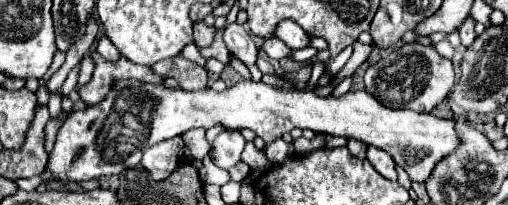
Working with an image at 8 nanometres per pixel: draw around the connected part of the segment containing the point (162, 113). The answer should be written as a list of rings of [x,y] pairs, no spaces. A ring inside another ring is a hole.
[[[121,80],[115,84],[115,88],[107,94],[107,98],[101,104],[87,106],[85,110],[71,112],[63,126],[57,132],[57,146],[49,154],[47,162],[47,172],[55,180],[71,180],[71,182],[85,182],[91,178],[101,178],[101,176],[111,176],[111,174],[121,174],[127,168],[133,168],[139,164],[139,158],[143,158],[143,150],[159,144],[161,140],[179,136],[191,128],[211,128],[215,124],[223,124],[227,130],[239,130],[239,128],[249,128],[257,136],[265,140],[265,144],[271,144],[283,134],[291,132],[293,128],[311,128],[313,132],[323,132],[323,134],[333,134],[333,136],[345,136],[345,138],[355,138],[365,142],[367,146],[377,146],[393,156],[393,160],[409,174],[413,182],[425,182],[433,168],[437,166],[439,160],[443,160],[447,154],[453,154],[457,146],[461,146],[461,138],[457,136],[455,130],[455,120],[443,120],[433,114],[419,114],[413,110],[393,110],[383,104],[379,104],[371,94],[365,90],[357,92],[347,92],[341,98],[319,98],[313,92],[303,92],[303,90],[279,90],[273,86],[267,86],[265,82],[239,82],[223,92],[213,92],[211,88],[205,88],[201,92],[189,92],[181,88],[167,88],[163,84],[147,84],[139,80]]]

